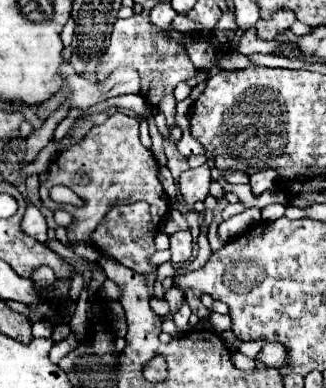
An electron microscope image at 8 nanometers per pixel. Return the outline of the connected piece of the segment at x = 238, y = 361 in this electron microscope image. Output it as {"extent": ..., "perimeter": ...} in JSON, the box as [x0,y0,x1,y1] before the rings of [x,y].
{"extent":[232,350,256,372],"perimeter":[[[238,350],[233,353],[232,361],[237,368],[247,372],[251,372],[251,370],[256,368],[255,360],[243,355]]]}

